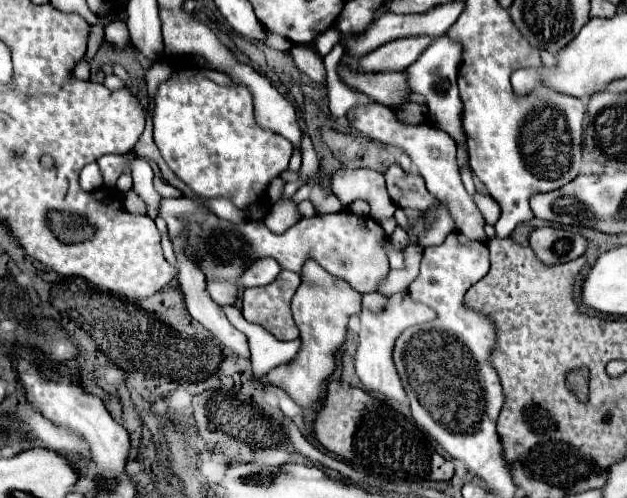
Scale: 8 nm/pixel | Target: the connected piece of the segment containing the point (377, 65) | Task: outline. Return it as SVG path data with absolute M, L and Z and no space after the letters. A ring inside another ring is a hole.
M406 37L386 43L368 55L360 57L356 67L360 73L380 73L380 71L404 71L412 65L418 55L430 45L430 37Z

